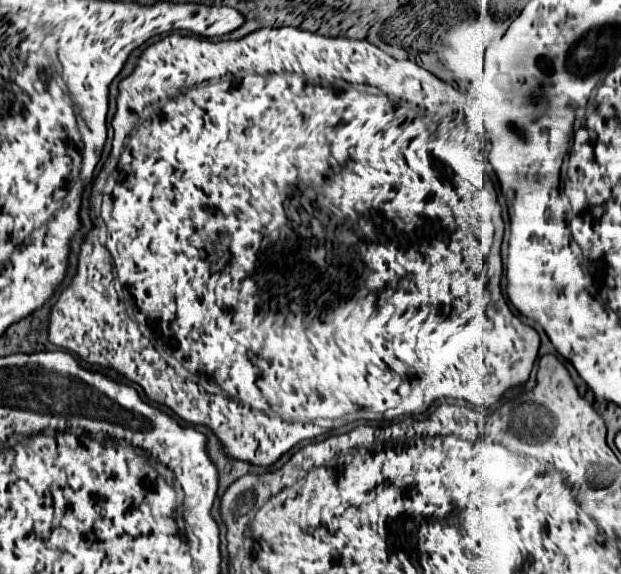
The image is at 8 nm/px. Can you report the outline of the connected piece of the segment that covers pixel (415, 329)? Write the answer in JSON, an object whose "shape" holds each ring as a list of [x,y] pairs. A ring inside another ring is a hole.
{"shape":[[[281,26],[281,28],[259,28],[259,30],[255,30],[255,32],[253,32],[253,34],[247,34],[247,36],[245,36],[245,38],[239,38],[239,40],[219,40],[219,42],[217,42],[217,40],[209,40],[209,38],[199,38],[199,36],[181,36],[181,34],[169,34],[169,36],[167,36],[167,38],[163,38],[163,40],[159,40],[159,42],[157,42],[157,44],[153,44],[153,46],[149,46],[149,48],[147,48],[147,50],[145,50],[145,52],[143,52],[143,54],[141,54],[141,56],[139,56],[139,62],[137,62],[137,66],[135,66],[135,70],[133,70],[133,74],[131,74],[131,76],[127,76],[127,78],[125,78],[125,80],[123,80],[123,82],[121,82],[121,84],[119,84],[119,98],[117,98],[117,112],[115,112],[115,116],[113,116],[113,122],[111,122],[111,124],[113,124],[113,130],[115,130],[115,136],[113,136],[113,143],[112,143],[112,151],[111,151],[111,156],[109,156],[109,158],[108,158],[108,160],[107,160],[107,161],[106,161],[106,162],[105,162],[105,164],[104,164],[104,166],[103,166],[103,168],[102,168],[102,170],[101,170],[101,171],[100,171],[100,173],[99,173],[99,175],[98,175],[98,176],[97,176],[97,177],[96,177],[96,178],[95,178],[95,180],[94,180],[94,184],[93,184],[93,189],[92,189],[92,195],[91,195],[91,210],[93,210],[93,212],[91,212],[91,214],[93,214],[93,222],[95,222],[95,230],[91,230],[91,232],[89,232],[89,234],[87,234],[87,238],[85,238],[85,244],[83,244],[83,246],[81,246],[81,254],[79,254],[79,268],[77,268],[77,276],[75,276],[75,278],[73,278],[73,284],[71,284],[71,286],[67,286],[67,288],[65,288],[65,290],[63,290],[63,292],[61,292],[61,296],[59,296],[59,300],[57,300],[57,304],[55,304],[55,306],[53,306],[53,308],[51,308],[51,318],[49,318],[49,340],[51,340],[51,342],[53,342],[53,344],[57,344],[57,346],[61,346],[61,348],[67,348],[67,350],[71,350],[71,352],[75,352],[75,354],[79,354],[79,356],[81,356],[81,358],[83,358],[83,360],[85,360],[85,362],[89,362],[89,364],[101,364],[101,366],[109,366],[109,368],[115,368],[115,370],[117,370],[117,372],[119,372],[119,374],[123,374],[123,376],[127,376],[127,378],[129,378],[129,380],[131,380],[131,382],[137,382],[137,384],[141,384],[141,386],[143,386],[143,390],[145,390],[145,394],[147,394],[147,396],[149,396],[149,400],[155,400],[155,402],[159,402],[159,404],[165,404],[165,406],[169,406],[169,408],[171,408],[171,410],[173,410],[173,412],[175,412],[175,414],[177,414],[177,416],[181,416],[181,418],[183,418],[183,420],[187,420],[187,422],[191,422],[191,424],[205,424],[205,426],[209,426],[209,428],[211,428],[211,430],[213,430],[213,432],[215,432],[215,434],[217,434],[217,436],[219,436],[219,438],[221,438],[221,442],[223,442],[223,444],[225,444],[225,452],[227,452],[227,456],[231,456],[231,458],[237,458],[237,460],[245,460],[245,462],[251,462],[251,464],[257,464],[257,466],[269,466],[269,464],[273,464],[273,462],[277,462],[277,460],[279,460],[279,458],[281,458],[281,456],[283,456],[283,454],[285,454],[285,452],[289,452],[289,450],[291,450],[291,448],[293,448],[293,446],[297,446],[297,444],[299,444],[299,442],[301,442],[301,440],[311,440],[311,438],[315,438],[315,436],[319,436],[319,434],[327,434],[327,432],[329,432],[329,430],[333,430],[333,428],[339,428],[339,426],[343,426],[343,424],[347,424],[347,422],[353,422],[353,420],[366,420],[366,421],[368,421],[368,422],[379,422],[379,421],[383,421],[383,420],[384,420],[384,421],[395,421],[395,420],[400,420],[400,419],[402,419],[402,418],[405,418],[405,417],[411,417],[411,416],[413,416],[413,414],[421,414],[421,412],[425,412],[425,410],[427,410],[427,408],[429,408],[429,404],[431,404],[431,402],[433,402],[433,400],[437,400],[437,398],[455,398],[455,400],[467,400],[467,402],[471,402],[471,404],[473,404],[473,406],[477,406],[477,408],[479,408],[479,410],[481,410],[481,412],[485,412],[485,410],[487,410],[487,408],[489,408],[489,406],[491,406],[491,404],[495,404],[495,402],[497,402],[497,400],[499,400],[499,398],[501,398],[501,396],[503,396],[503,392],[505,392],[505,390],[507,390],[507,388],[511,388],[511,386],[517,386],[517,384],[523,384],[523,382],[525,382],[525,380],[527,380],[527,378],[529,378],[529,374],[531,374],[531,368],[533,368],[533,362],[535,362],[535,358],[538,358],[538,354],[539,354],[539,347],[540,347],[540,337],[539,337],[539,334],[537,334],[537,332],[535,332],[535,330],[533,330],[533,328],[531,328],[531,326],[527,326],[527,324],[523,324],[523,322],[520,322],[520,320],[519,320],[519,319],[518,319],[518,318],[517,318],[517,316],[515,316],[515,314],[513,314],[513,312],[511,312],[511,310],[509,310],[509,306],[507,306],[507,302],[505,302],[505,300],[501,300],[501,296],[503,296],[503,294],[501,294],[501,284],[499,284],[499,278],[501,278],[501,268],[499,268],[499,266],[495,266],[495,268],[491,268],[491,266],[489,266],[489,256],[487,256],[487,252],[489,252],[489,254],[491,254],[491,246],[489,246],[489,240],[491,240],[491,236],[493,236],[493,204],[497,204],[497,200],[495,200],[495,188],[489,188],[489,186],[487,186],[487,182],[489,182],[489,178],[487,178],[487,172],[485,172],[485,150],[483,150],[483,148],[485,148],[485,146],[472,146],[472,142],[473,142],[473,139],[474,139],[474,142],[475,142],[475,139],[478,139],[478,136],[489,136],[489,133],[488,133],[488,132],[487,132],[487,131],[486,131],[486,129],[485,129],[485,127],[484,127],[484,126],[485,126],[485,125],[484,125],[484,123],[485,123],[485,122],[482,122],[482,121],[483,121],[483,119],[480,119],[480,120],[478,120],[478,118],[474,118],[474,119],[475,119],[475,121],[477,121],[477,122],[474,122],[474,125],[473,125],[473,124],[471,124],[471,126],[470,126],[470,130],[469,130],[469,129],[468,129],[468,127],[467,127],[467,124],[466,124],[466,120],[465,120],[465,114],[466,114],[466,109],[467,109],[467,107],[468,107],[468,106],[469,106],[469,105],[468,105],[468,103],[467,103],[467,100],[466,100],[466,98],[467,98],[467,97],[466,97],[466,94],[465,94],[465,93],[463,93],[463,94],[461,94],[461,92],[459,92],[459,90],[455,90],[455,88],[451,88],[451,86],[449,86],[449,84],[445,84],[445,82],[441,82],[441,80],[439,80],[439,78],[435,78],[435,76],[433,76],[433,74],[429,74],[429,72],[427,72],[427,70],[423,70],[423,68],[421,68],[421,66],[417,66],[417,64],[415,64],[415,62],[409,62],[409,60],[397,60],[397,58],[393,58],[393,56],[389,56],[389,54],[387,54],[387,52],[383,52],[383,50],[379,50],[379,48],[377,48],[377,46],[373,46],[373,44],[369,44],[369,42],[365,42],[365,40],[353,40],[353,38],[329,38],[329,36],[321,36],[321,34],[315,34],[315,32],[307,32],[307,30],[301,30],[301,28],[293,28],[293,26]],[[147,106],[149,106],[149,108],[157,108],[157,116],[155,116],[155,118],[145,118],[145,120],[143,120],[143,122],[141,122],[141,124],[139,124],[139,120],[141,120],[141,114],[143,114],[143,108],[147,108]],[[118,162],[119,162],[119,178],[115,178],[115,176],[111,176],[111,178],[109,178],[109,182],[107,182],[107,186],[105,186],[105,192],[102,192],[102,191],[103,191],[103,185],[104,185],[104,184],[105,184],[105,183],[106,183],[106,182],[105,182],[105,181],[106,181],[106,180],[107,180],[107,178],[108,178],[108,177],[109,177],[109,176],[110,176],[110,175],[111,175],[111,174],[112,174],[112,173],[113,173],[113,172],[114,172],[114,171],[115,171],[115,170],[116,170],[116,168],[117,168],[117,164],[118,164]],[[100,208],[101,208],[101,218],[103,218],[103,220],[105,220],[105,224],[107,224],[107,236],[109,236],[109,238],[107,238],[107,244],[103,244],[103,242],[101,242],[101,235],[106,235],[106,232],[105,232],[105,226],[104,226],[104,222],[103,222],[103,221],[102,221],[102,220],[101,220],[101,219],[100,219],[100,220],[99,220],[99,211],[100,211]],[[113,264],[115,264],[115,270],[117,270],[117,278],[119,278],[119,282],[121,282],[121,284],[123,284],[123,285],[124,285],[124,287],[125,287],[125,288],[116,288],[116,289],[117,289],[117,290],[115,290],[115,285],[116,285],[116,284],[115,284],[115,278],[113,278]],[[127,312],[132,312],[132,313],[133,313],[133,316],[132,316],[132,317],[133,317],[133,319],[134,319],[134,320],[131,320],[131,318],[129,318],[129,316],[127,316]],[[155,332],[157,332],[157,336],[161,336],[161,340],[163,340],[163,344],[165,344],[165,346],[167,346],[167,348],[169,348],[169,352],[171,352],[171,354],[173,354],[173,358],[177,358],[177,360],[179,360],[179,362],[181,362],[181,364],[185,364],[185,368],[187,368],[187,370],[189,370],[189,372],[191,372],[191,374],[193,374],[193,376],[191,376],[191,378],[185,378],[185,376],[179,376],[179,374],[177,374],[177,372],[175,372],[175,368],[171,368],[171,366],[169,366],[169,364],[167,364],[167,362],[165,362],[165,360],[163,360],[163,358],[161,358],[161,356],[159,356],[159,352],[157,352],[157,350],[155,350],[155,348],[153,348],[153,344],[151,344],[151,340],[147,340],[147,338],[150,338],[150,339],[153,339],[153,338],[154,338],[154,336],[155,336]],[[283,360],[301,360],[301,362],[305,362],[305,360],[311,360],[311,368],[309,368],[309,366],[305,366],[305,364],[303,364],[303,366],[301,366],[301,362],[299,362],[299,364],[293,364],[293,366],[289,366],[289,364],[287,364],[287,362],[283,362]],[[201,377],[202,377],[202,378],[203,378],[203,379],[204,379],[204,380],[205,380],[205,387],[206,387],[206,388],[207,388],[207,384],[208,384],[208,385],[210,385],[210,384],[215,384],[215,386],[219,386],[219,388],[221,388],[221,390],[219,390],[219,392],[205,392],[205,388],[201,388]]]}

